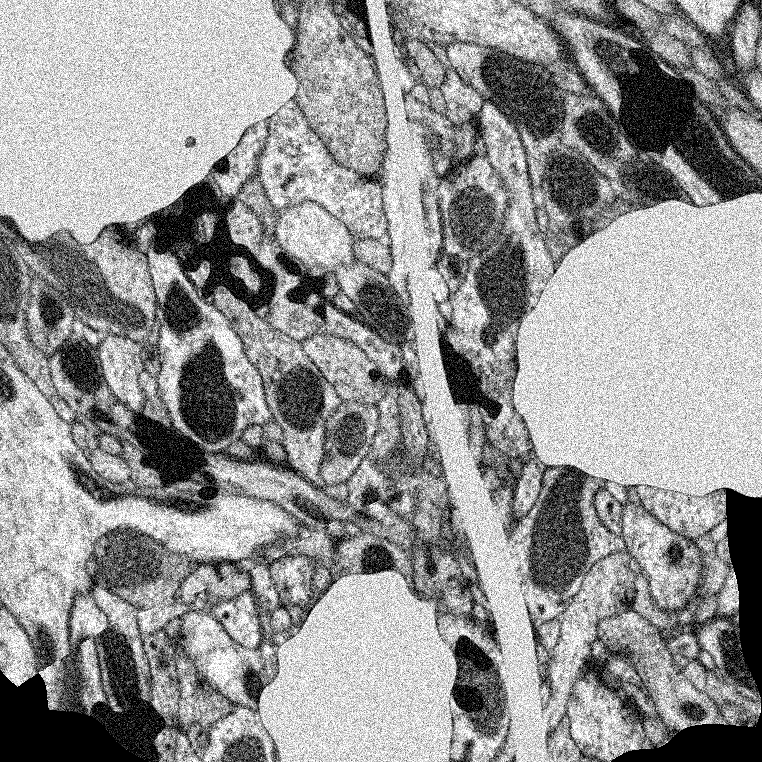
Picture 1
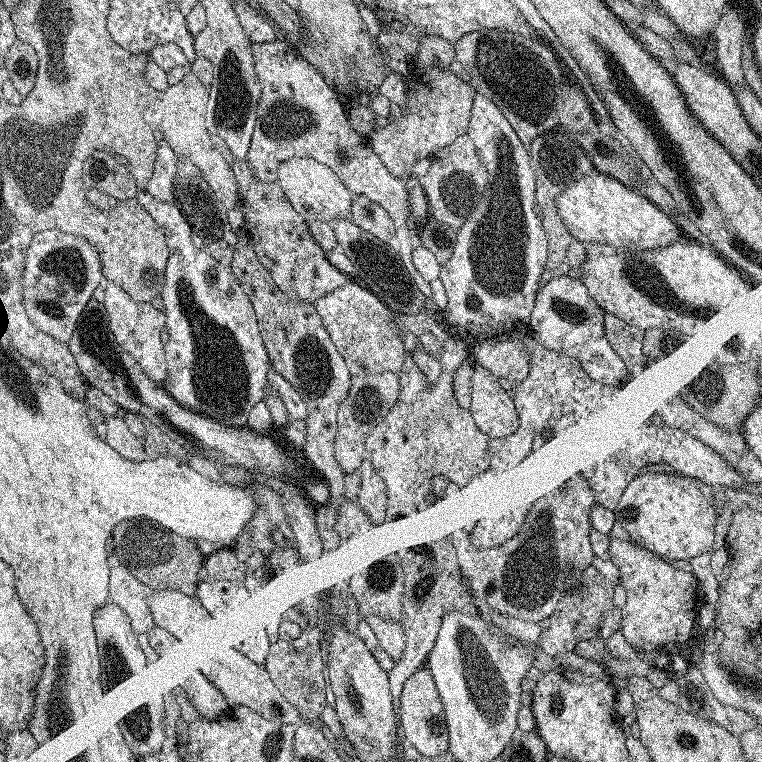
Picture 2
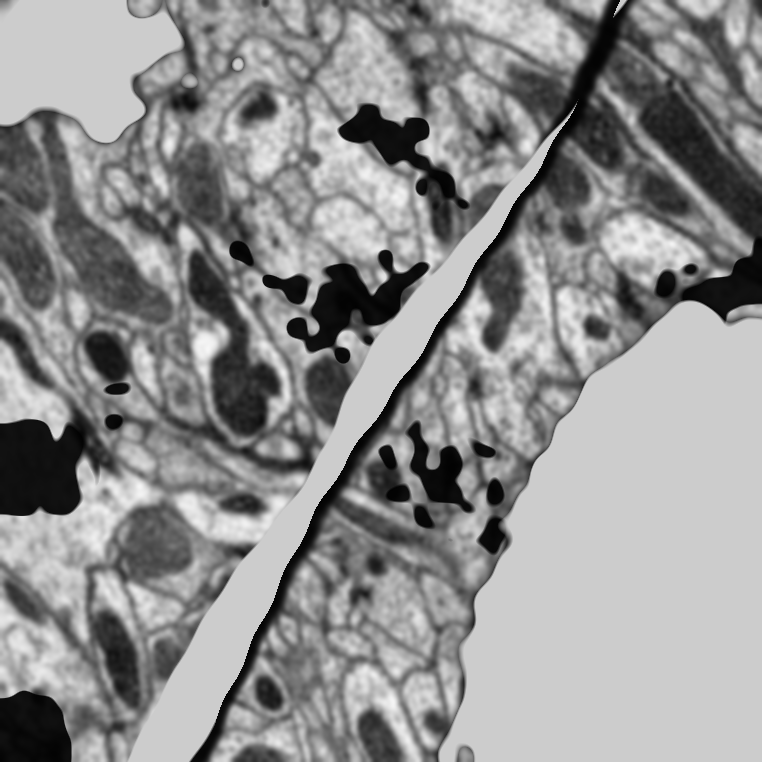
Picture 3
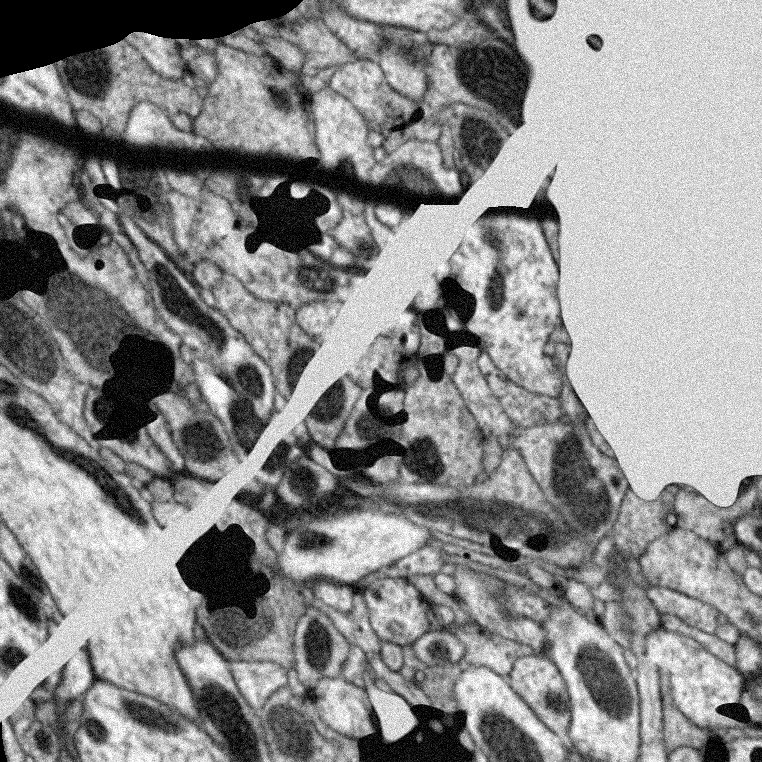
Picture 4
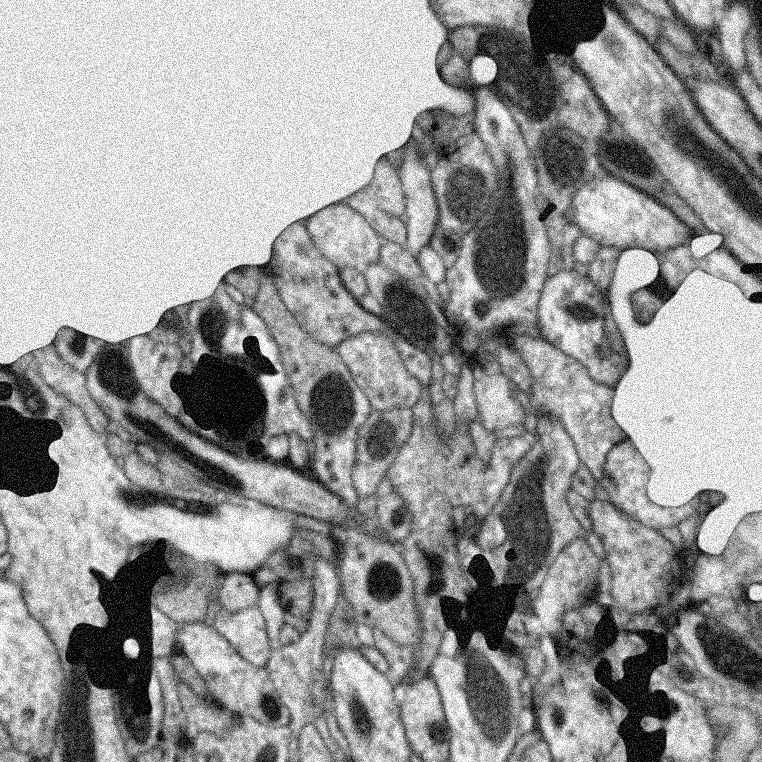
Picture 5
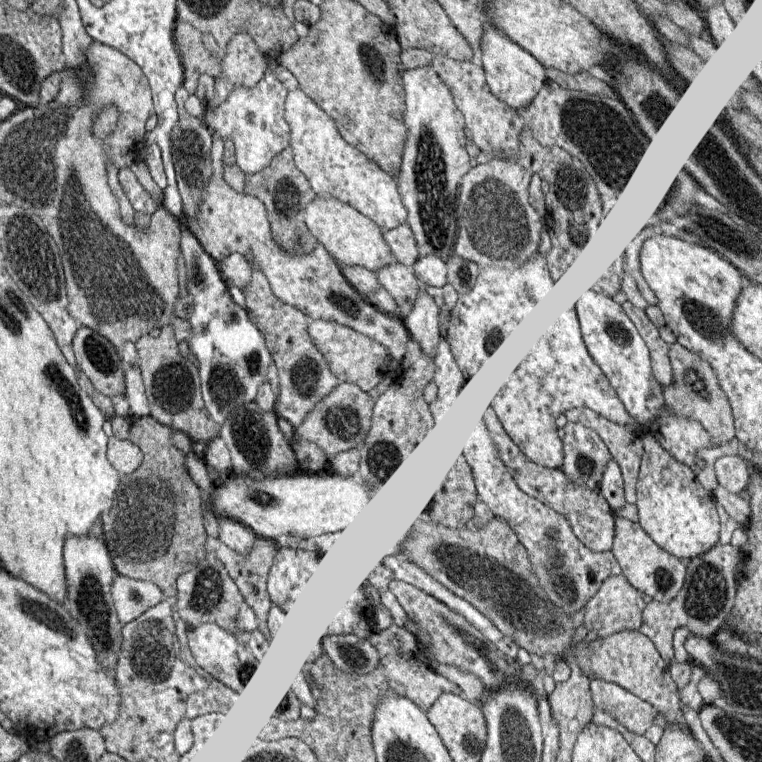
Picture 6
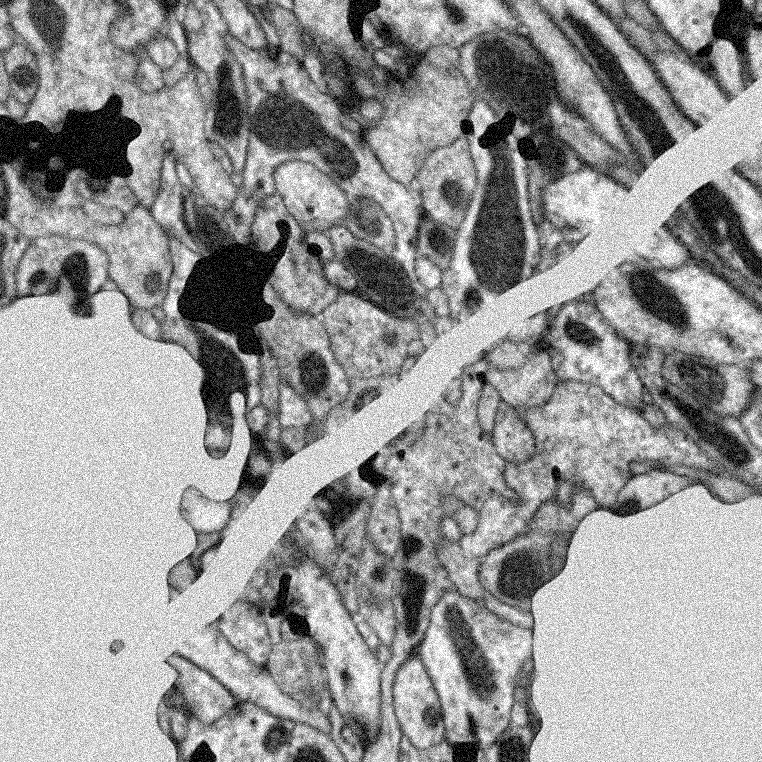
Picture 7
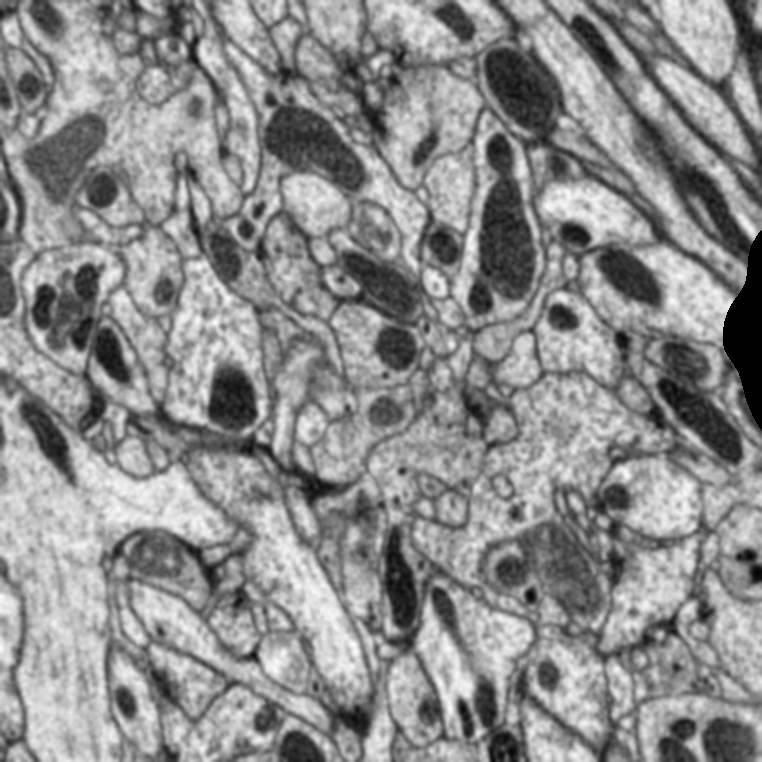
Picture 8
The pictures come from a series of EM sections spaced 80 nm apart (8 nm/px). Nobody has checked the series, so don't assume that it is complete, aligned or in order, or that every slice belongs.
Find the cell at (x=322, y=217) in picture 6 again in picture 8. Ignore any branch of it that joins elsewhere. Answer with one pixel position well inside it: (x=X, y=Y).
(x=316, y=206)

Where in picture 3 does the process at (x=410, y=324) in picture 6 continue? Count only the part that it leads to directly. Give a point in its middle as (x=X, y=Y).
(x=443, y=162)

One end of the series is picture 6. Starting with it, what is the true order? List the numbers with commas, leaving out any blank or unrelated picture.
6, 4, 3, 1, 5, 2, 7, 8

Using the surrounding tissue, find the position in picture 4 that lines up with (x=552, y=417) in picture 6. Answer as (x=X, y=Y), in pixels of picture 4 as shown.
(x=546, y=345)

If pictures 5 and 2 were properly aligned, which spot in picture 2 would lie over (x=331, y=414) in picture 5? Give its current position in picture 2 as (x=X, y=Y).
(x=312, y=380)

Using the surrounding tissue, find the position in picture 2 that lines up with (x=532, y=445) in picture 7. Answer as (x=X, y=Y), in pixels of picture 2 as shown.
(x=510, y=416)

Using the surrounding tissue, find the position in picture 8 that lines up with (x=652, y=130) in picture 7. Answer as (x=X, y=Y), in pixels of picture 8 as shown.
(x=667, y=146)

